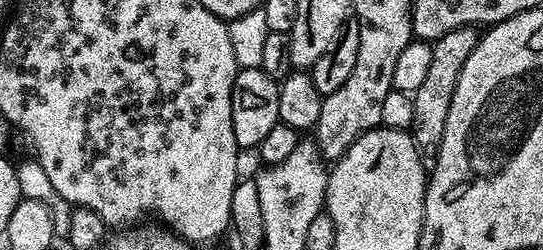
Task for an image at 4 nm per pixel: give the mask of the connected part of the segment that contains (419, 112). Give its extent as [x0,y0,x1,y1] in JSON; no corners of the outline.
[411,25,478,151]

